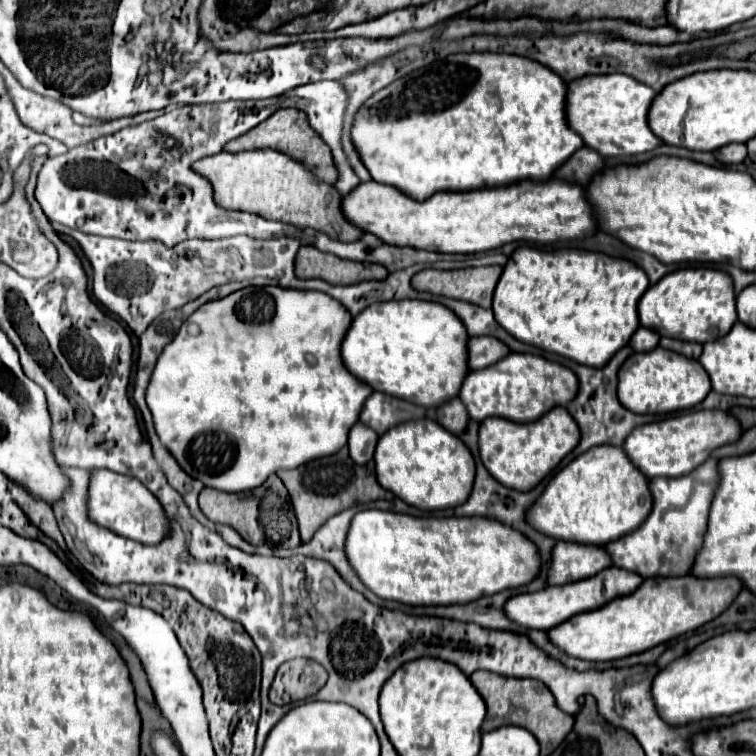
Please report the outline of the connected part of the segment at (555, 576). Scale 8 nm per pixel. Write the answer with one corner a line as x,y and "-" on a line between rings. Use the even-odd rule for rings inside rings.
556,542
546,576
548,586
562,586
598,574
610,566
610,556
600,546
576,546
572,542

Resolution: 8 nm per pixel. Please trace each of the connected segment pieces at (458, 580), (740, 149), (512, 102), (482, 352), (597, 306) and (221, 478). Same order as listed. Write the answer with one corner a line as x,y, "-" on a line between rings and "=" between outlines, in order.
362,510
350,522
344,552
356,576
378,598
412,606
466,604
480,596
528,584
540,568
536,546
518,530
490,518
418,518
384,510
=
728,144
728,146
722,146
720,150
716,150
714,156
722,164
740,164
748,156
748,148
746,148
746,144
=
494,52
452,54
376,92
356,114
352,142
376,182
398,186
420,202
440,190
464,192
526,178
548,180
584,146
580,134
568,126
566,96
568,82
530,58
=
480,336
480,338
468,340
468,368
470,370
486,368
492,362
498,362
500,358
504,358
506,354
510,354
510,348
498,338
=
520,246
504,266
500,282
494,290
494,316
496,322
516,340
560,354
578,364
600,368
620,348
624,348
634,330
638,330
640,322
636,306
648,286
646,272
622,258
575,248
547,251
=
280,286
242,288
238,292
228,294
226,298
202,304
180,326
176,338
164,346
164,350
156,362
156,368
152,372
148,390
146,390
146,404
152,412
154,428
156,428
160,442
164,444
164,448
168,448
168,452
176,458
176,462
188,476
200,480
208,488
216,488
222,492
254,490
260,484
264,484
270,474
274,474
282,468
286,468
286,470
296,468
296,466
302,466
304,462
316,460
320,456
336,454
348,442
348,432
358,422
364,400
368,398
368,394
372,394
372,388
362,384
360,380
356,380
344,368
342,358
340,358
340,342
342,342
350,322
352,322
352,316
348,314
348,310
344,306
340,306
340,302
336,302
334,298
330,298
324,292
314,292
314,290
288,290
288,288
280,288

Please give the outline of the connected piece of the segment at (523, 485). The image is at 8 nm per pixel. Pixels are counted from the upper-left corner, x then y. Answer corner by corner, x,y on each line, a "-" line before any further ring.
556,406
542,418
528,424
518,424
506,418
486,418
480,424
478,448
484,466
488,466
488,472
500,484
520,492
528,492
550,470
554,470
568,452
574,450
578,440
580,440
580,430
574,418
568,414
566,408

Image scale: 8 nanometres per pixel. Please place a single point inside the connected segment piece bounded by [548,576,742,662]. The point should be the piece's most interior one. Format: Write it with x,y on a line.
662,608

